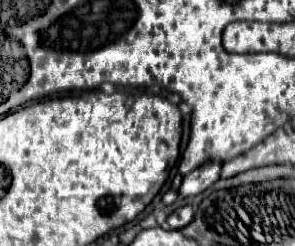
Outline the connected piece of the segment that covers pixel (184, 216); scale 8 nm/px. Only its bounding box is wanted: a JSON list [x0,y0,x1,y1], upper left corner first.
[168,206,194,230]

